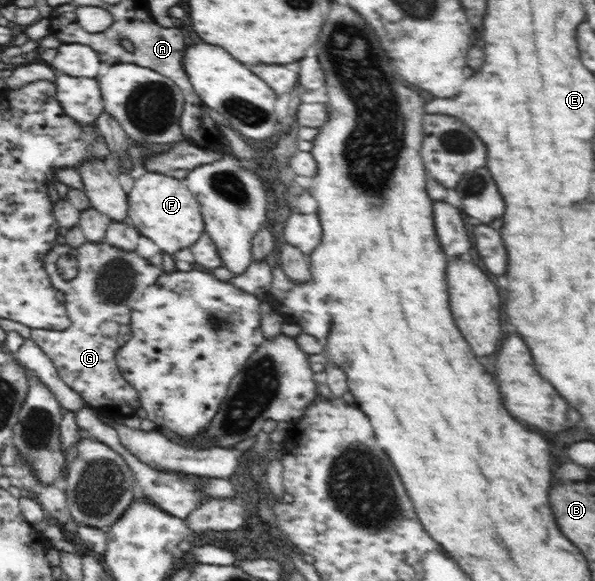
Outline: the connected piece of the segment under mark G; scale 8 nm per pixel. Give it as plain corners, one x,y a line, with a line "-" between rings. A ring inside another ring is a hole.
103,241
99,244
86,242
82,247
74,249
66,244
56,244
53,250
46,256
44,266
51,279
54,289
62,291
65,295
65,309
71,325
64,330
31,329
31,339
50,358
56,367
60,379
75,390
89,406
96,412
107,416
120,418
133,415
138,407
141,407
138,391
123,377
122,371
115,362
118,350
130,338
130,326
128,326
128,306
136,296
142,294
142,290
156,282
156,278
162,276
162,265
152,265
136,251
122,251
-
64,255
70,255
78,262
78,275
73,280
58,278
56,269
57,260

